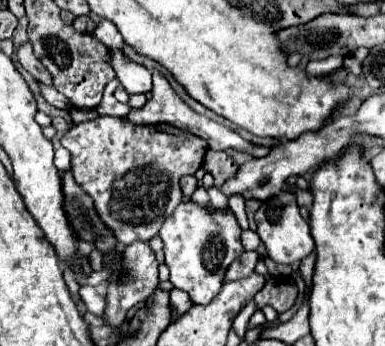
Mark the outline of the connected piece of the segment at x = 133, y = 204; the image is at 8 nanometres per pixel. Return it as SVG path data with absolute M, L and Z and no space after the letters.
M96 117L68 129L68 133L62 137L62 147L72 153L74 179L94 199L96 213L104 225L122 245L128 245L134 241L150 241L154 235L158 235L164 219L172 215L176 205L184 199L178 185L180 177L196 173L196 169L202 165L208 143L188 131L180 131L178 127L132 125L118 117Z

